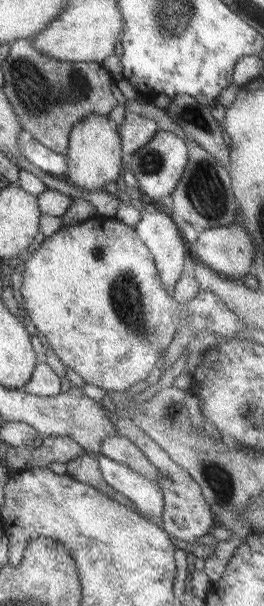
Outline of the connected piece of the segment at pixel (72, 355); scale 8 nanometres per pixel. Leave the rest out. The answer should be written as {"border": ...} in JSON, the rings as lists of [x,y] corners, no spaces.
{"border":[[[93,217],[45,237],[39,249],[30,254],[21,276],[23,283],[17,296],[40,336],[66,367],[83,377],[87,384],[105,391],[124,392],[139,381],[146,381],[182,325],[190,325],[195,333],[205,331],[229,337],[247,329],[212,291],[200,289],[185,305],[180,305],[174,294],[165,289],[154,255],[139,239],[134,226],[125,225],[115,217],[106,222],[103,217]]]}

